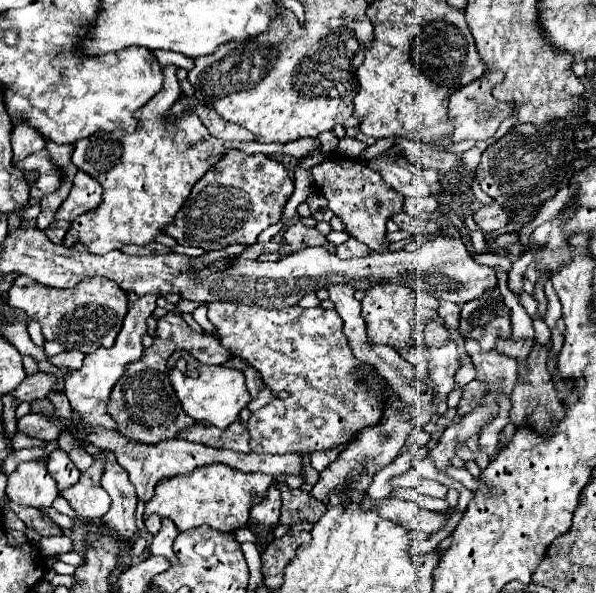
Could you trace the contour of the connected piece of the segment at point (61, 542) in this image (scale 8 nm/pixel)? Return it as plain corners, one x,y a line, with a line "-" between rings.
41,537
37,543
41,555
55,557
73,551
73,541
69,537

